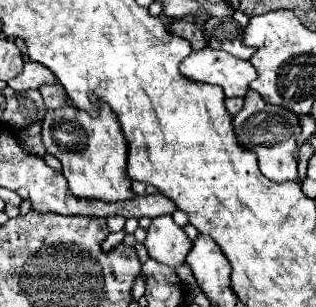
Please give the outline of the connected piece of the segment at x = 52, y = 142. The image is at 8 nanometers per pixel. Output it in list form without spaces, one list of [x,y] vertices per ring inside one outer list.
[[[107,104],[99,106],[99,116],[89,116],[85,110],[79,110],[75,106],[63,106],[49,110],[45,114],[43,126],[41,126],[41,138],[49,154],[57,156],[63,164],[63,174],[69,182],[69,188],[75,196],[87,198],[87,200],[129,200],[135,194],[131,192],[131,178],[127,176],[127,144],[125,136],[121,132],[121,126],[117,124],[117,118],[113,116],[111,108]]]

